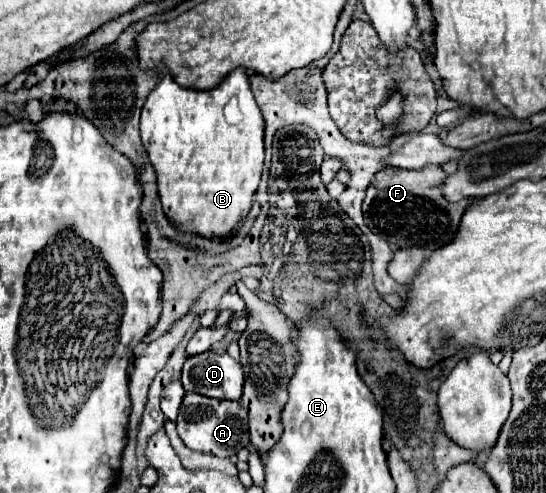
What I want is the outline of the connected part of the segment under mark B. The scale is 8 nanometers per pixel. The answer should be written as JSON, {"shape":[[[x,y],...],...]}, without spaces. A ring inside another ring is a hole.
{"shape":[[[245,68],[229,72],[215,88],[181,88],[165,74],[141,110],[141,140],[157,170],[167,218],[185,232],[227,236],[245,220],[263,170],[265,122],[251,94]]]}

